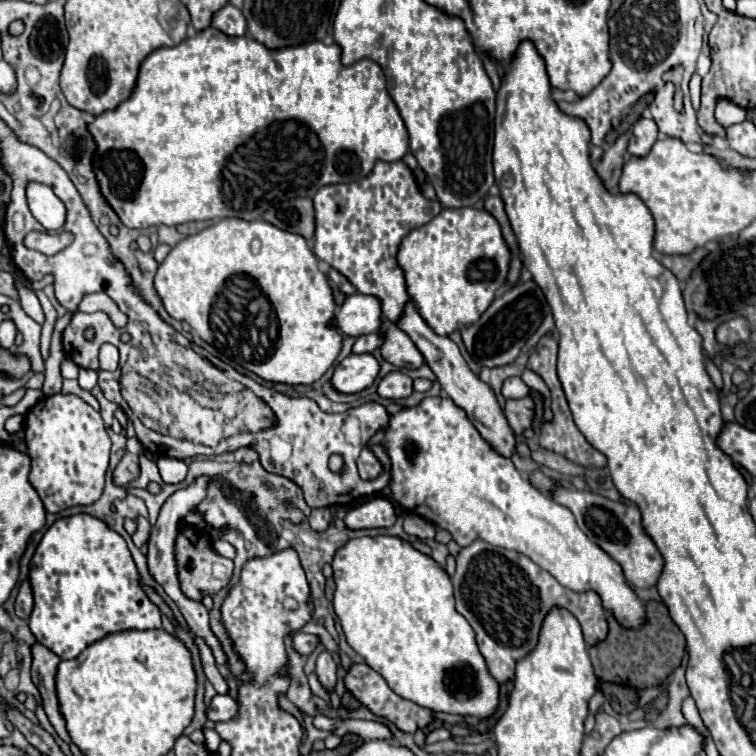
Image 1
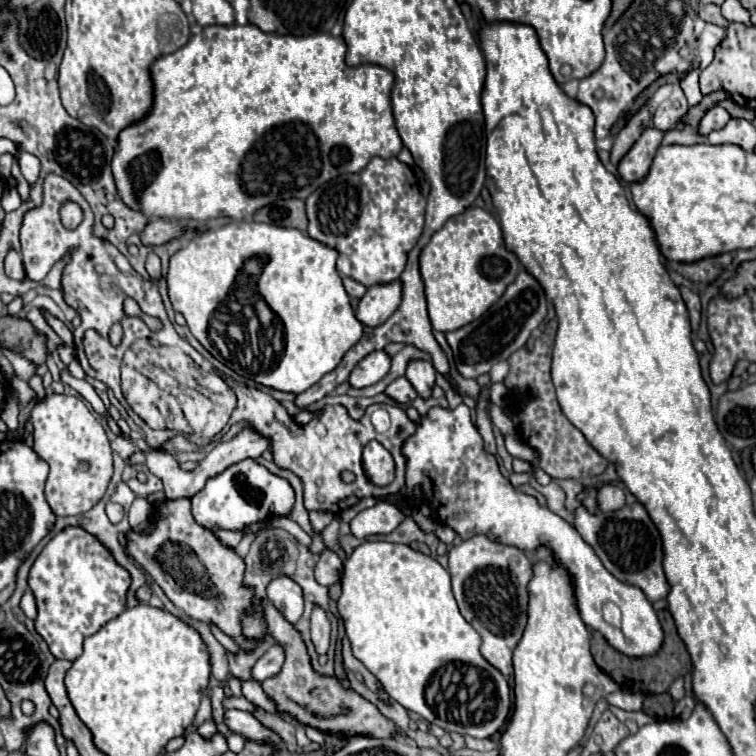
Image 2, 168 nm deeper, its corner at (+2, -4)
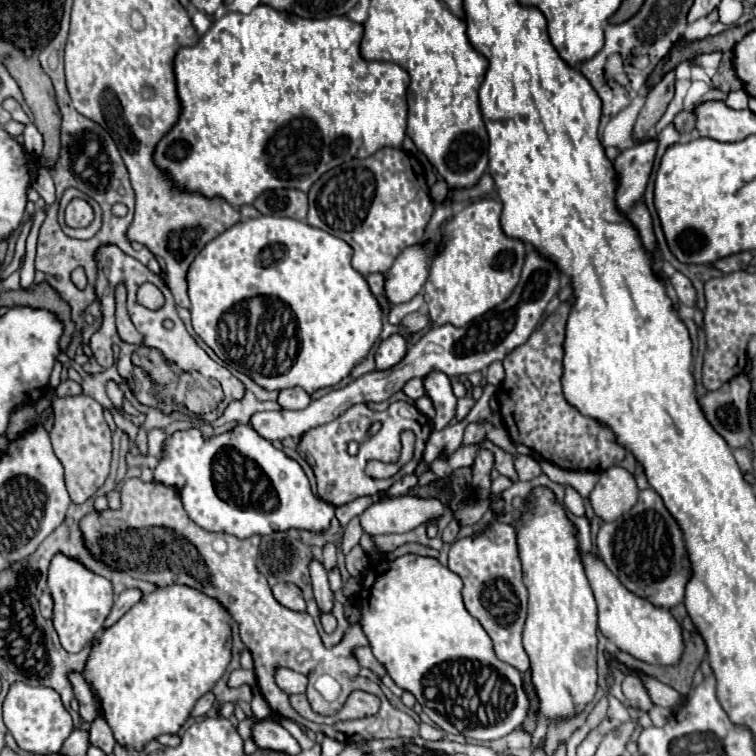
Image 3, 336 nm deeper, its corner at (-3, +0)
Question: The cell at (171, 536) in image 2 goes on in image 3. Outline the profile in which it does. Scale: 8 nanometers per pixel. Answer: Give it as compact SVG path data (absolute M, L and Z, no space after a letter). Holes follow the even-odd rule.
M130 478L122 486L120 496L122 496L122 510L104 510L104 512L86 514L82 518L80 526L82 526L82 534L84 534L84 540L90 548L90 552L96 558L104 560L108 566L122 570L122 572L130 574L132 578L140 578L140 580L152 582L156 586L184 584L184 586L190 586L206 596L218 600L226 608L230 618L238 624L240 638L254 658L254 670L256 670L256 678L258 678L262 696L266 698L266 702L270 704L270 708L276 714L286 716L286 718L294 720L296 724L306 726L314 732L324 732L326 736L330 736L338 742L364 742L364 740L372 740L372 738L418 736L418 724L408 714L392 708L388 700L382 700L382 708L378 710L378 714L374 718L370 716L370 718L362 718L362 720L336 722L336 726L314 724L314 722L302 718L290 706L288 694L276 686L276 682L274 682L276 666L284 666L284 668L290 668L290 670L306 674L306 676L316 666L322 666L322 668L338 670L346 678L356 678L358 662L356 662L352 650L356 646L368 644L366 636L362 634L360 624L350 626L338 646L334 646L330 650L324 648L310 614L294 612L294 610L288 610L282 604L278 604L266 578L258 572L256 558L258 558L260 536L250 536L246 540L240 540L230 534L206 532L204 528L196 526L190 520L190 516L186 514L186 510L182 506L178 492L174 492L172 488L158 484L158 482L146 484L138 478ZM142 528L156 528L156 532L158 532L156 538L154 540L134 540L132 532L136 536L136 532ZM388 714L390 714L388 728L378 728L380 718L386 718Z

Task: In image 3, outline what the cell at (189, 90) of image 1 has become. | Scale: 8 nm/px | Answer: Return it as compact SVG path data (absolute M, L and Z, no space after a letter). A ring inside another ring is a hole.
M256 6L250 14L226 12L220 16L212 28L198 40L196 46L180 48L174 58L174 76L176 76L176 92L180 98L180 118L178 122L158 140L154 148L154 164L164 176L172 182L180 192L198 192L206 198L224 198L230 206L240 208L244 204L254 204L254 200L266 190L278 188L296 188L308 192L310 186L330 168L344 164L346 160L372 156L378 148L400 148L406 136L406 88L410 76L404 68L392 62L366 62L360 56L360 40L362 40L362 24L348 20L348 16L332 16L326 20L306 20L294 18L286 12L278 12L270 6Z

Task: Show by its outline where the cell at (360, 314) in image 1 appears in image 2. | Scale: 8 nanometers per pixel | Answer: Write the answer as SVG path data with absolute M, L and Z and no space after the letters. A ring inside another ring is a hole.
M401 280L371 286L359 302L357 318L365 326L383 324L397 310L397 306L401 304L401 294L403 294Z

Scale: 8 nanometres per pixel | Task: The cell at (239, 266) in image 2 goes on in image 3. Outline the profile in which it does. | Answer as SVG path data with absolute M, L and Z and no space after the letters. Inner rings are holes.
M258 216L258 218L240 220L238 224L234 224L234 228L228 228L226 232L222 232L222 236L216 236L214 240L210 240L210 244L206 244L202 252L198 252L198 256L194 258L194 264L190 264L186 282L188 282L188 296L192 302L190 312L192 312L194 332L216 352L220 360L224 360L230 368L250 376L256 384L260 384L266 390L282 390L282 388L300 386L308 394L312 394L320 388L336 386L370 352L374 340L380 336L380 330L382 330L382 310L376 298L372 296L364 276L350 266L350 258L352 258L352 248L344 240L320 228L314 228L306 222L300 222L294 218L274 218L274 216Z

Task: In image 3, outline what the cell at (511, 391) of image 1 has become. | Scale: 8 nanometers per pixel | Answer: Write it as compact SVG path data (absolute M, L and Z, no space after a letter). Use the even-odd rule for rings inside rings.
M494 362L494 364L488 366L488 370L486 370L486 380L488 380L488 384L492 384L492 386L500 386L500 384L502 384L502 380L504 380L502 362Z

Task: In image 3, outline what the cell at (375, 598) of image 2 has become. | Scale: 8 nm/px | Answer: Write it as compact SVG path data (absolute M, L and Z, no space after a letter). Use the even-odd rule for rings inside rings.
M404 554L394 560L380 560L372 566L378 574L368 590L368 608L360 608L360 626L372 654L390 674L396 686L410 692L430 720L448 734L462 734L474 740L496 740L516 728L528 712L528 698L522 690L522 674L494 656L492 640L482 624L462 602L462 580L436 558Z

